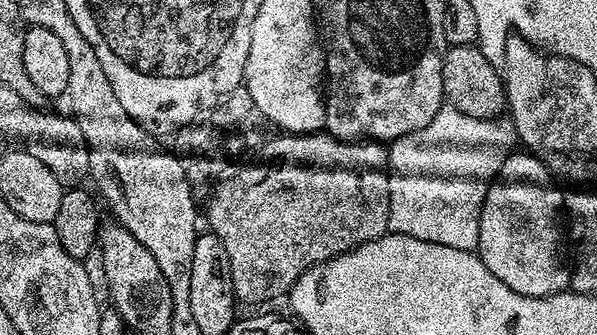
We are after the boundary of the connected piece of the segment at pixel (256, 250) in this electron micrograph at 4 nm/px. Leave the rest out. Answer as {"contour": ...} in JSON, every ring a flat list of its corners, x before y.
{"contour":[[323,131,309,132,307,134,280,134,277,140,269,139,265,143,258,159,235,172,229,180,219,181,211,189,212,197,208,200,207,227,218,238,222,238,222,246,226,246,226,254,230,254,230,278,234,282,234,294,241,305,264,304,267,300,276,300,287,297,291,292,294,282,306,270,318,266,322,262,332,260,335,256,346,254,366,242,374,242,378,237,389,231,388,211,390,198,388,197,388,148,380,142,349,142,335,140,334,137]]}

